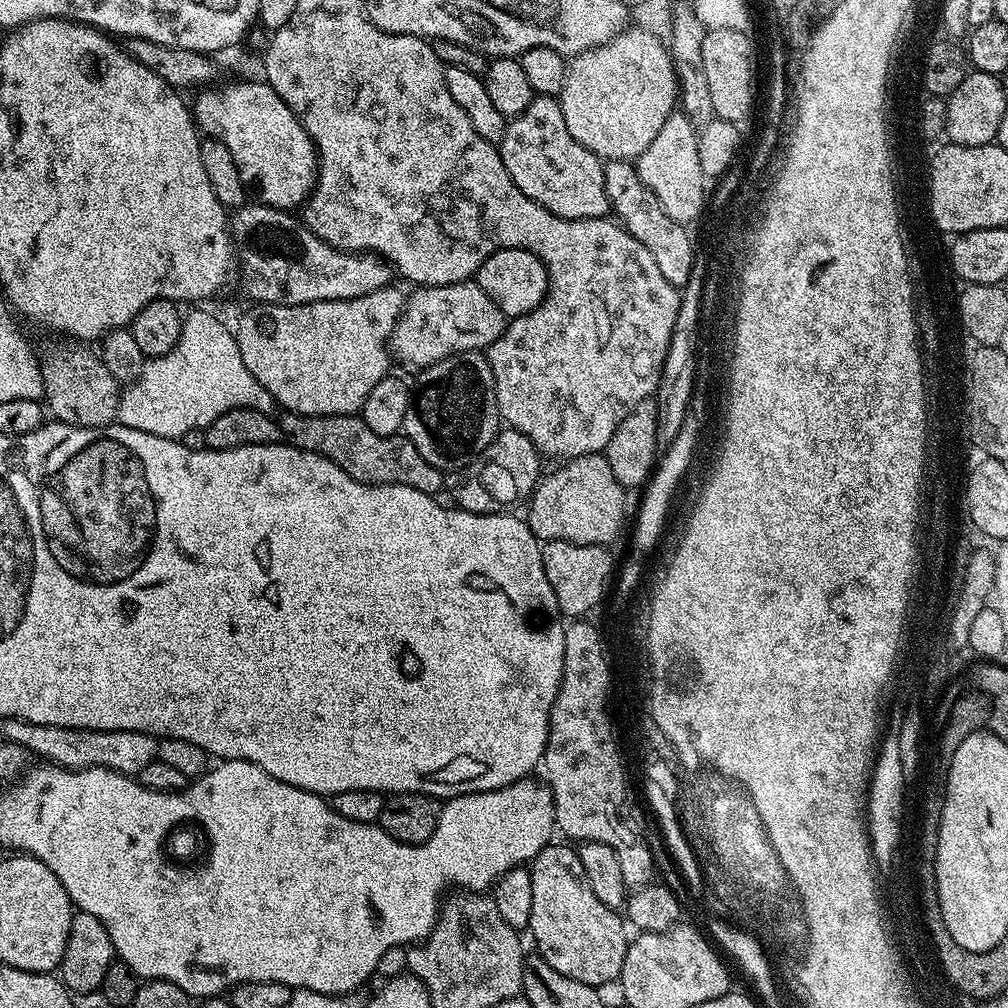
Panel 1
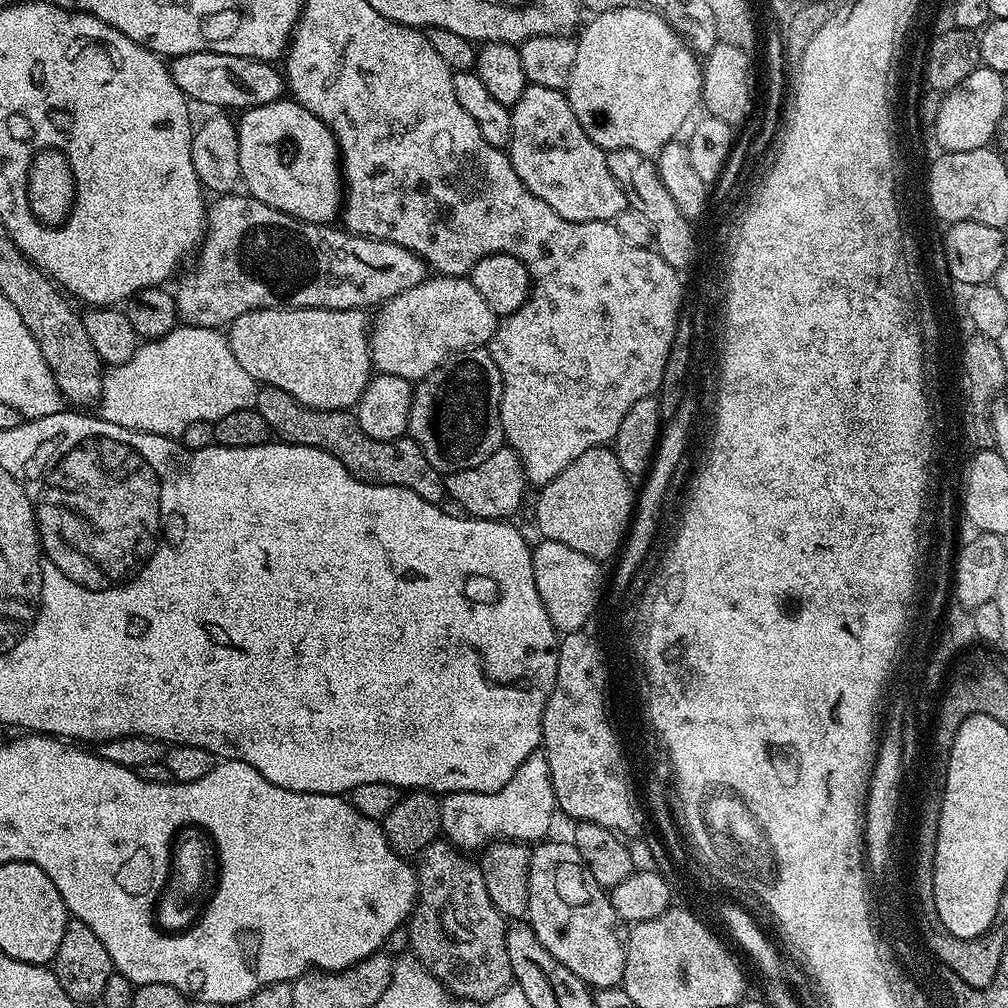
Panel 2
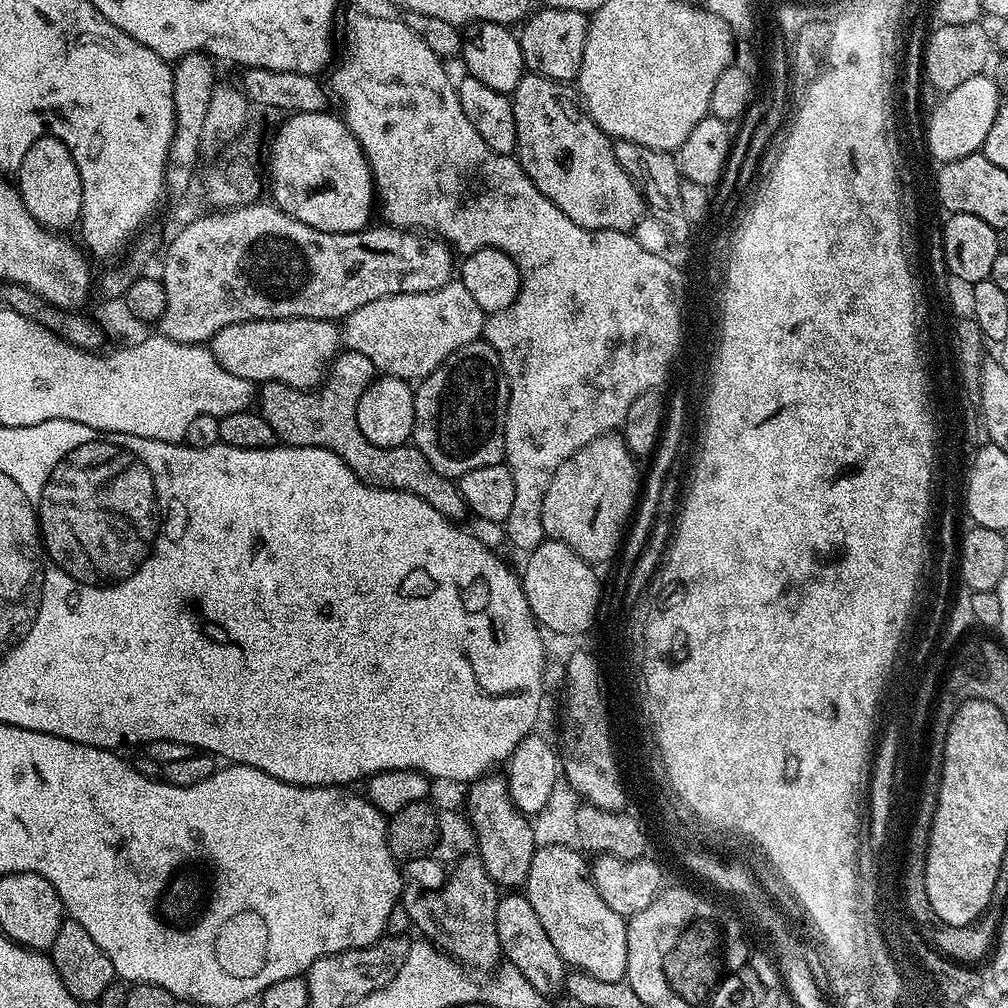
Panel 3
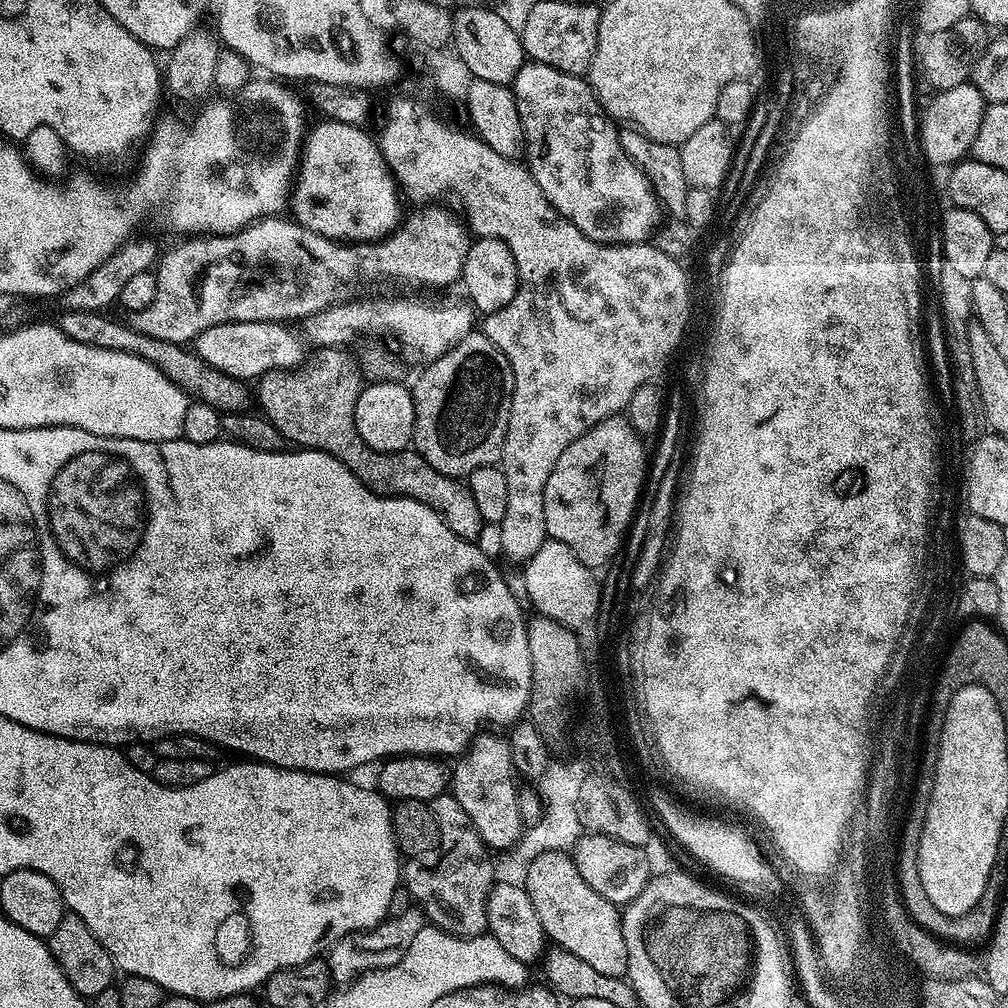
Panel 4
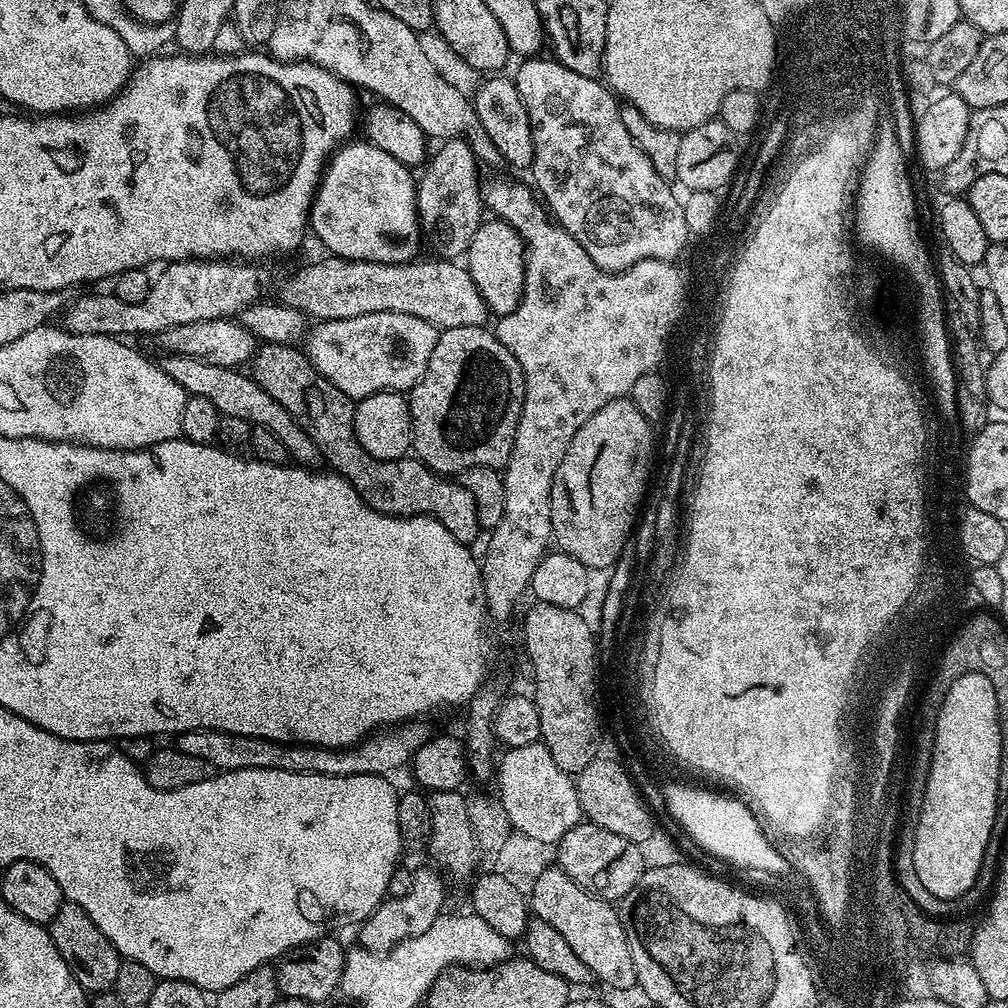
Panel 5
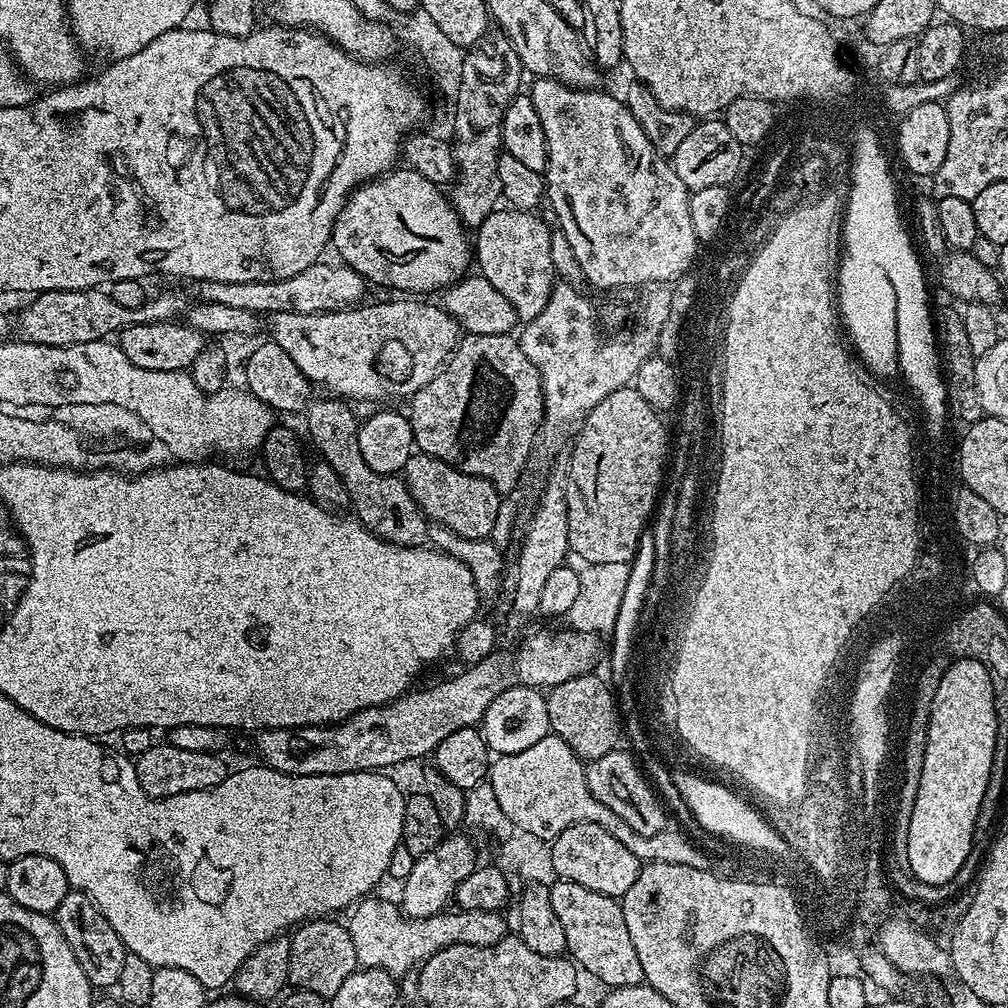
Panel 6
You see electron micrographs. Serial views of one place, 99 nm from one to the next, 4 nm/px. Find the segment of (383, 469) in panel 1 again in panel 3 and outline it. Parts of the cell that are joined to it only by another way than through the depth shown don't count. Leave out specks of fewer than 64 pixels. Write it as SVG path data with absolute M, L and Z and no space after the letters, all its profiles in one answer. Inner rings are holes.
M344 350L332 361L324 383L311 390L292 388L288 384L273 380L261 383L258 388L258 411L261 416L266 418L266 422L270 422L270 430L274 430L277 441L281 445L330 450L334 454L338 454L338 458L342 458L342 462L346 462L348 469L362 483L369 484L372 488L385 488L395 492L414 494L418 498L422 498L422 502L434 506L434 510L438 510L438 514L442 514L448 520L463 521L463 516L467 517L469 511L460 493L459 483L453 477L438 474L438 470L434 470L434 466L430 466L430 462L426 462L424 455L411 443L399 444L397 448L374 446L374 442L370 442L366 438L366 434L362 434L362 430L358 430L356 407L368 385L377 379L377 376L374 362L370 362L370 358L366 358L366 354Z

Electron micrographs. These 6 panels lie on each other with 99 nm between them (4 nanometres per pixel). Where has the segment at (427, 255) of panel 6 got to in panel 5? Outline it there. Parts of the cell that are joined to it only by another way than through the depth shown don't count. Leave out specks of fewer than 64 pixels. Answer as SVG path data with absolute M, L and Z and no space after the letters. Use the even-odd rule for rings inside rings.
M363 139L345 142L332 153L320 178L320 187L312 197L310 232L316 235L333 256L344 260L365 260L379 264L406 264L421 255L422 225L416 210L417 181L412 180L409 165L398 162L386 150L378 150Z

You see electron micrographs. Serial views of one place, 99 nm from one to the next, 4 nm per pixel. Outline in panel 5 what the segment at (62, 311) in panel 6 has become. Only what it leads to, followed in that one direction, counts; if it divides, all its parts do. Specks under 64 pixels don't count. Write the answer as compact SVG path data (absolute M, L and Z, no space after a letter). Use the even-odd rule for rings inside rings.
M193 258L177 260L169 263L168 268L159 277L153 279L152 292L142 298L142 302L122 302L122 298L112 295L111 291L92 292L89 296L76 296L70 307L63 313L63 327L79 336L114 336L117 338L132 338L128 336L155 337L158 332L165 332L174 326L186 326L186 322L206 322L207 320L222 320L236 318L242 310L257 303L264 292L264 276L257 265L252 262L233 262L228 258Z

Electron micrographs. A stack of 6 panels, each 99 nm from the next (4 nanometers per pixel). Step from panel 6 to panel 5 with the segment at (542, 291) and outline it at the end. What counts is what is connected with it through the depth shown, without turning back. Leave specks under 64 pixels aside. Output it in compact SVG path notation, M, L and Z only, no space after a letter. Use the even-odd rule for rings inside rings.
M485 219L468 247L466 267L493 317L510 314L520 305L524 293L524 240L517 228L504 220Z

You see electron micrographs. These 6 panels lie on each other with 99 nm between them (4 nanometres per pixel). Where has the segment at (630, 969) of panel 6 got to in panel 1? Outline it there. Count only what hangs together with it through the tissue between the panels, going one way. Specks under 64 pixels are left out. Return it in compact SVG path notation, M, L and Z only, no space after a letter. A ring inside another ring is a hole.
M549 843L530 861L532 901L527 931L532 932L535 951L558 974L599 989L600 984L619 981L630 943L630 936L624 933L626 920L617 909L598 902L582 870L579 851L567 843L556 843Z

